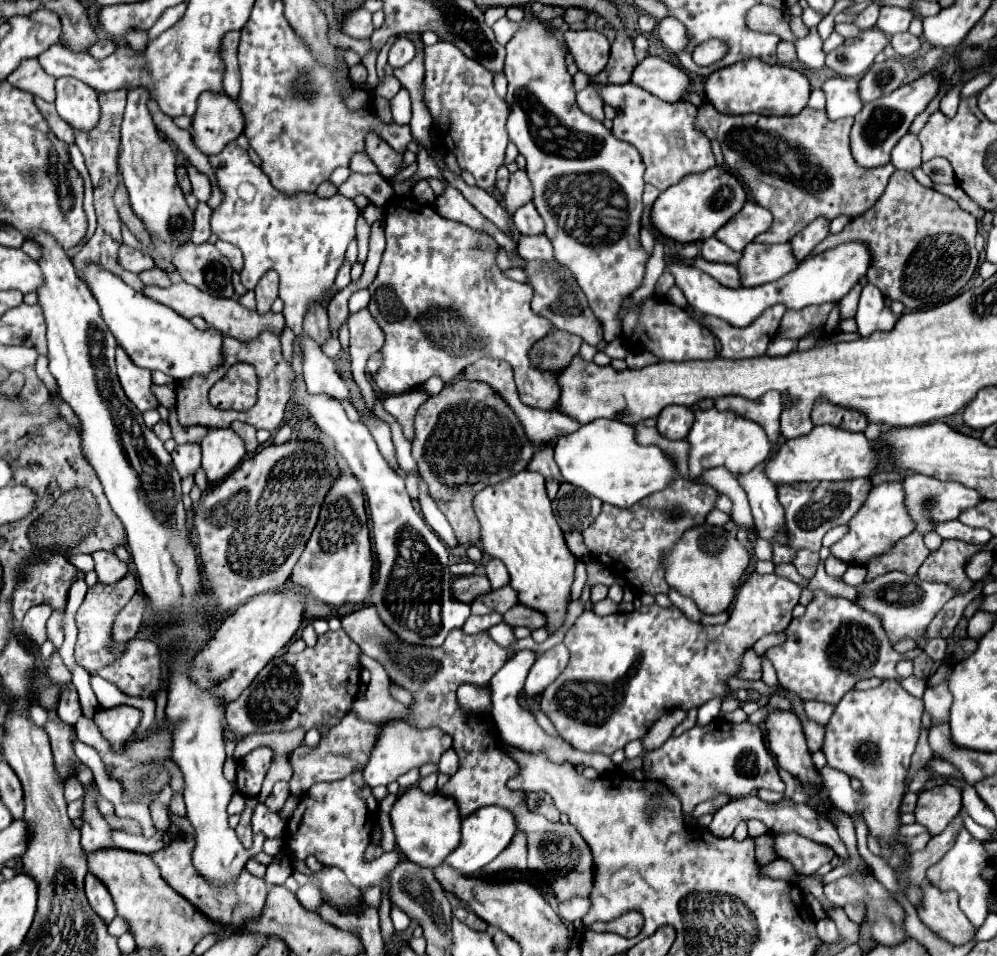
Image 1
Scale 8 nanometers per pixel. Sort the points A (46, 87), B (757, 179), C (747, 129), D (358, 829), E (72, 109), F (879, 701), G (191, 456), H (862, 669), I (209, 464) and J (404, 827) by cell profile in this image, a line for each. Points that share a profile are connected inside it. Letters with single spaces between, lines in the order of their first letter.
A
B C
D
E
F
G
H
I
J

